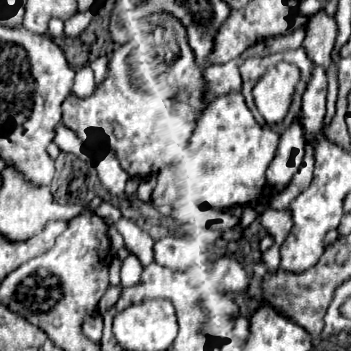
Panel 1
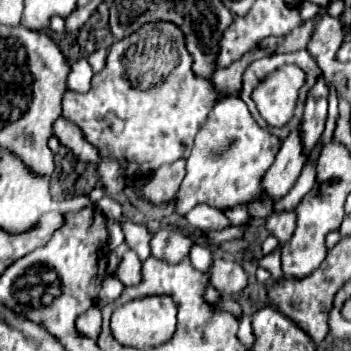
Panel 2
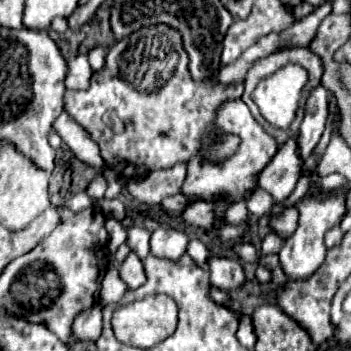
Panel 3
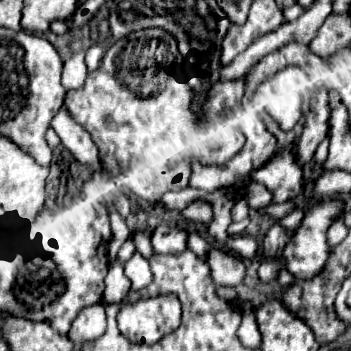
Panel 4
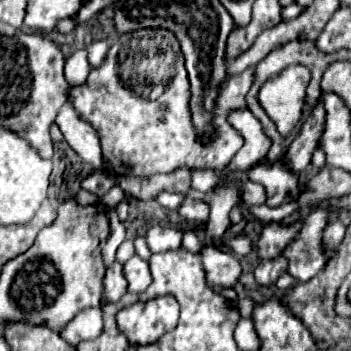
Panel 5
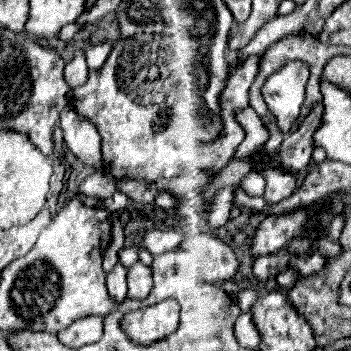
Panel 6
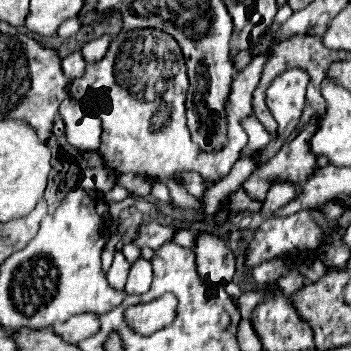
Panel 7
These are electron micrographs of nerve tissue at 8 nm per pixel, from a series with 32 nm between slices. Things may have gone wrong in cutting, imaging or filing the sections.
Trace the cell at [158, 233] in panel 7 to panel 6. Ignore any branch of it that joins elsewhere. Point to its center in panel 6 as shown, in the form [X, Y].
[159, 242]

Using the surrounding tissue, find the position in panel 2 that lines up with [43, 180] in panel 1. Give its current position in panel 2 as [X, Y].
[41, 176]

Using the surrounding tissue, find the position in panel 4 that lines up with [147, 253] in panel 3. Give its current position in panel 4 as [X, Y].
[150, 251]

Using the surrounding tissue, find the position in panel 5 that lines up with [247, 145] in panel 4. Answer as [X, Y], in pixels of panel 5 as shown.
[244, 147]

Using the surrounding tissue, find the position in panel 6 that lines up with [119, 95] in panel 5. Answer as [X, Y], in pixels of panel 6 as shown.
[120, 100]

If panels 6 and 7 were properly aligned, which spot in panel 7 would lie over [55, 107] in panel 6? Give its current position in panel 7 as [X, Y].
[54, 102]

